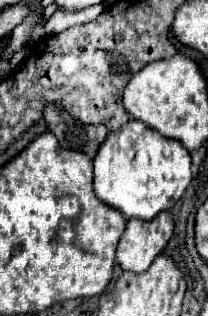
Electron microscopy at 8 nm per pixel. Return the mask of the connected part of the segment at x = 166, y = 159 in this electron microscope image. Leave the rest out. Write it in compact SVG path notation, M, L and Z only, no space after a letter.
M130 120L100 146L94 158L94 192L100 202L118 210L126 220L152 220L180 200L192 180L190 164L190 152L182 142L164 138L142 122Z

